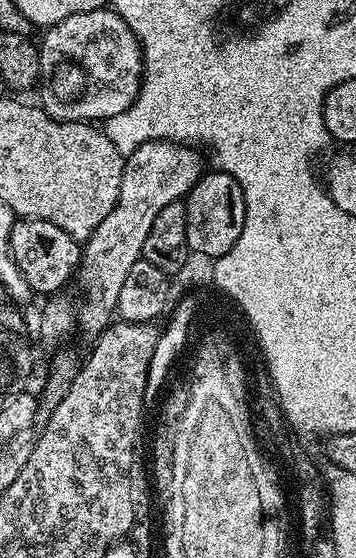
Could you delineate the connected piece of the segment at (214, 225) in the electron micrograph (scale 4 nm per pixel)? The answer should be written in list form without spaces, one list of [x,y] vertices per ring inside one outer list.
[[[223,169],[209,170],[189,189],[183,205],[186,209],[186,241],[189,252],[209,255],[209,260],[212,261],[227,256],[242,233],[246,217],[242,185],[238,185],[238,181],[234,181],[234,177],[226,174]]]

